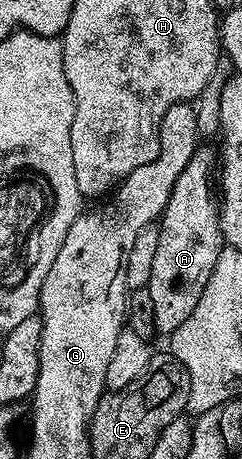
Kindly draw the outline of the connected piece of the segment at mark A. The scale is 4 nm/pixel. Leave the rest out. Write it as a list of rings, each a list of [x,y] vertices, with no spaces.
[[[198,148],[187,168],[175,180],[175,188],[167,200],[159,225],[159,248],[155,248],[155,260],[151,264],[151,280],[148,292],[151,308],[155,312],[154,331],[158,335],[171,336],[195,312],[195,302],[203,296],[203,286],[219,260],[223,248],[219,202],[215,197],[215,154]]]

